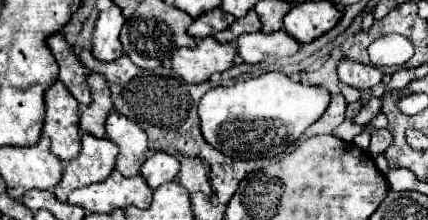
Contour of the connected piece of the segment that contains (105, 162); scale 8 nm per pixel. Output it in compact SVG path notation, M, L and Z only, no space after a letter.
M84 133L80 157L66 163L62 181L54 187L56 199L66 201L70 191L106 179L114 171L116 155L116 143L112 143L110 139L98 139L94 135Z

